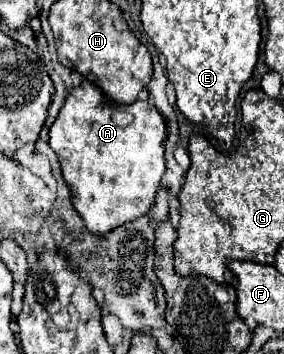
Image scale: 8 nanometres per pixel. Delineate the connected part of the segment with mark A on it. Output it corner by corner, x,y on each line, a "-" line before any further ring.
84,80
80,86
70,90
64,108
60,108
54,124
50,126
50,146
60,158
62,176
72,192
72,204
84,218
86,228
92,234
104,236
112,228
136,220
150,210
154,196
164,174
164,140
166,140
166,120
160,112
150,106
148,100
136,100
132,104
118,104
106,98
106,94

